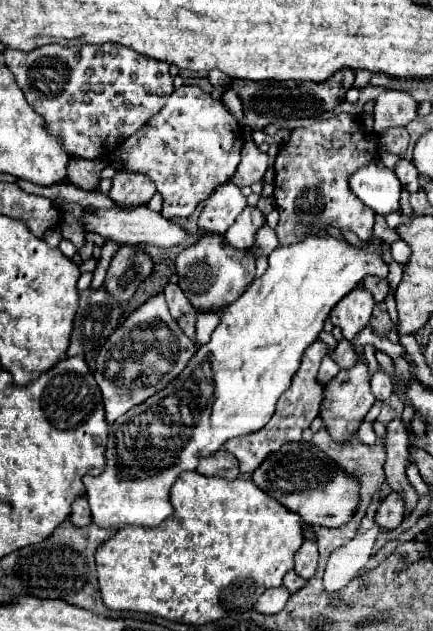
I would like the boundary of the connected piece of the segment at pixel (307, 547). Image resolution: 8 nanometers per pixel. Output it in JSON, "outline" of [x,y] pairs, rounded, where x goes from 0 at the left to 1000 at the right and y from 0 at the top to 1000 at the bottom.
{"outline":[[[704,856],[681,878],[681,906],[709,919],[727,910],[727,903],[732,903],[732,862],[723,856]]]}

